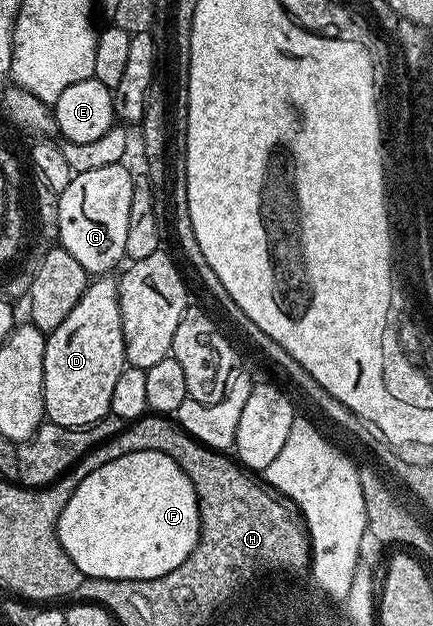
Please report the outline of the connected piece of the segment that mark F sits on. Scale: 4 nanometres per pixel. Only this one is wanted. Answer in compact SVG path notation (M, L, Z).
M142 450L117 456L85 476L61 512L56 525L59 545L84 578L137 581L153 580L181 568L199 543L199 497L185 472L165 452Z

